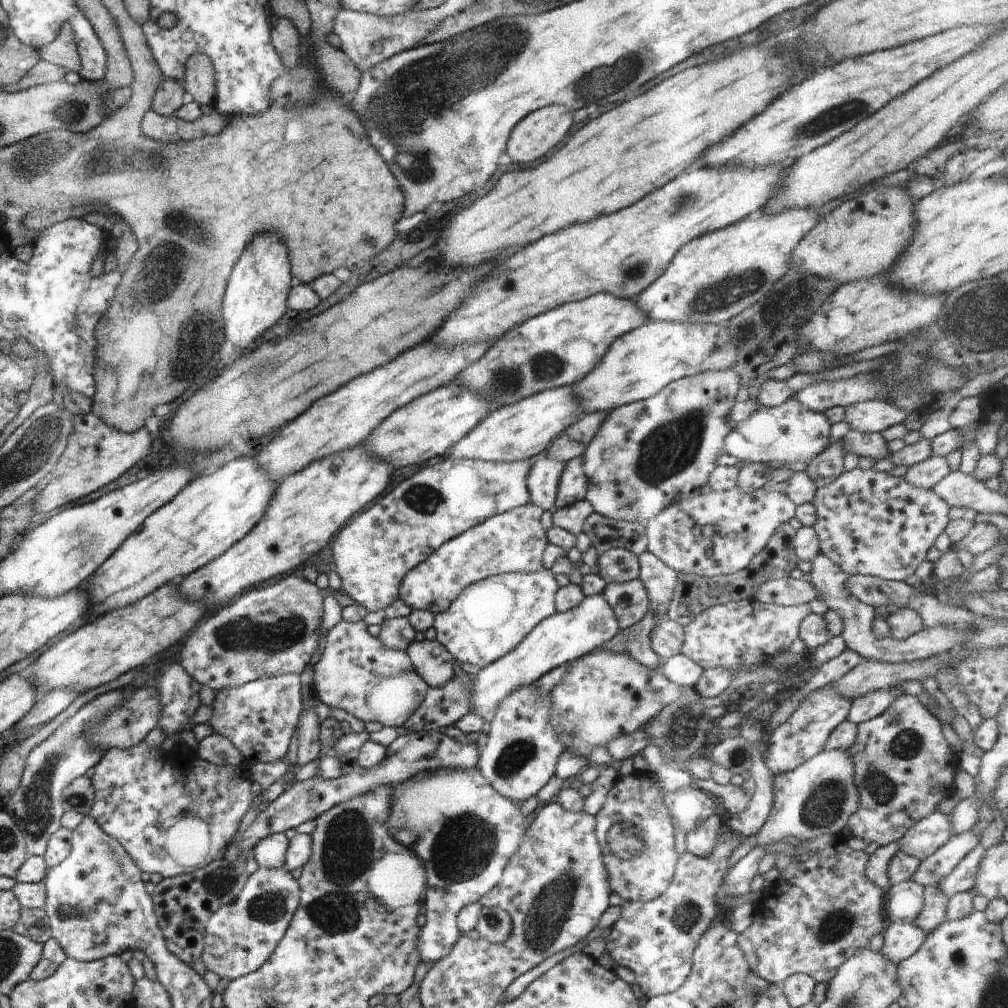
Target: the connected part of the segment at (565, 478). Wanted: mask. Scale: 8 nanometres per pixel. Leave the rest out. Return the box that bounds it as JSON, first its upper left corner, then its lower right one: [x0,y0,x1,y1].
[556,457,587,508]

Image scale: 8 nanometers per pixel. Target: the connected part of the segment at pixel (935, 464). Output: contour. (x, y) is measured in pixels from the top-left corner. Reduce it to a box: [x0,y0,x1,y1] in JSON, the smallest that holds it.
[903,455,948,489]

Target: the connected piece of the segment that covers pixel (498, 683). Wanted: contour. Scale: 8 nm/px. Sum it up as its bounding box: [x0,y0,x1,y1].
[471,595,618,734]

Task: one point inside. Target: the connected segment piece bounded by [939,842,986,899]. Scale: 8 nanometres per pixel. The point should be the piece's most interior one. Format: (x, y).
(961, 879)

